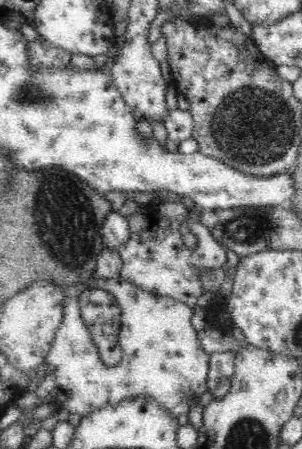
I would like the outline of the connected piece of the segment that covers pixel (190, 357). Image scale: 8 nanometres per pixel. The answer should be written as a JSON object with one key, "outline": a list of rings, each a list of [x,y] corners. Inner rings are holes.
{"outline":[[[94,277],[95,279],[91,279],[87,283],[66,286],[66,296],[63,298],[63,319],[56,331],[51,349],[44,359],[45,370],[47,372],[53,371],[57,384],[51,393],[52,403],[58,409],[67,409],[69,414],[79,414],[85,417],[107,408],[109,405],[121,404],[124,400],[129,400],[130,397],[147,397],[155,400],[173,418],[178,419],[181,415],[187,416],[191,411],[191,405],[200,403],[201,396],[208,391],[207,379],[209,379],[210,362],[210,354],[201,346],[197,330],[191,324],[193,308],[171,297],[154,295],[152,291],[135,287],[121,277],[117,277],[117,279]],[[91,287],[111,292],[121,308],[118,342],[122,347],[122,358],[121,363],[116,363],[113,366],[107,366],[103,363],[97,346],[92,340],[92,335],[82,318],[79,296],[83,290]]]}

